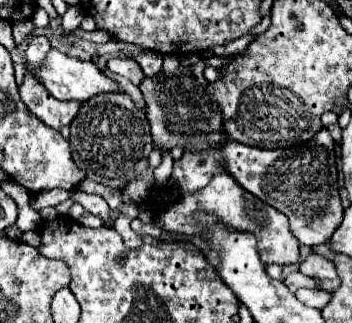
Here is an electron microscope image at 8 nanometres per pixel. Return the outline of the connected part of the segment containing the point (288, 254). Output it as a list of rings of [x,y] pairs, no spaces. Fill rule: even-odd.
[[[220,172],[218,176],[214,176],[210,180],[210,184],[206,188],[202,188],[200,192],[182,196],[182,200],[174,206],[174,210],[168,210],[162,216],[158,216],[156,224],[168,232],[186,234],[186,236],[202,236],[204,228],[198,226],[198,222],[194,220],[196,212],[212,214],[220,224],[226,224],[226,228],[254,234],[256,242],[258,242],[258,254],[260,254],[262,264],[286,266],[286,264],[298,264],[300,262],[298,240],[294,240],[290,234],[288,218],[282,212],[278,212],[276,208],[270,208],[268,204],[258,200],[256,196],[250,196],[250,192],[246,192],[244,188],[234,184],[234,180],[226,172]]]

